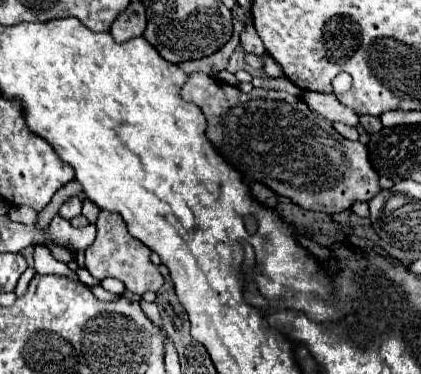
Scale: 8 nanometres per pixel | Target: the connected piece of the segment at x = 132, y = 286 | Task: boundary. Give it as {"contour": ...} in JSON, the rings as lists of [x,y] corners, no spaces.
{"contour":[[[101,210],[95,226],[97,226],[97,238],[89,246],[89,250],[85,250],[85,268],[91,272],[93,278],[103,280],[107,276],[113,276],[113,278],[121,280],[125,284],[125,288],[133,294],[143,294],[147,290],[157,292],[163,286],[163,276],[149,258],[151,250],[127,232],[127,226],[117,212]]]}

